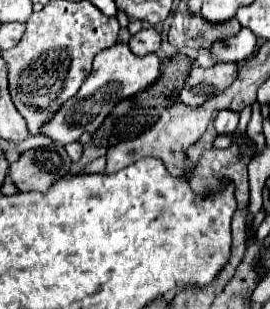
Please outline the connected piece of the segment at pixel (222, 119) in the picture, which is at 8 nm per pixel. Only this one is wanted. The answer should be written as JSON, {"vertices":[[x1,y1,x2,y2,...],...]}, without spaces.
{"vertices":[[221,110,217,114,217,118,215,118,215,130,217,130,217,134,231,136,237,130,237,122,239,122,239,114,237,112]]}

